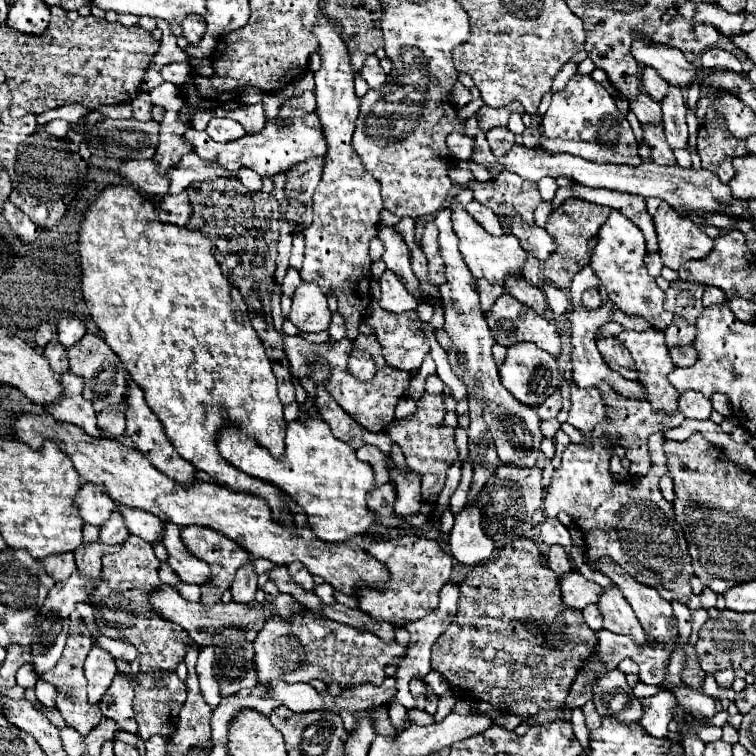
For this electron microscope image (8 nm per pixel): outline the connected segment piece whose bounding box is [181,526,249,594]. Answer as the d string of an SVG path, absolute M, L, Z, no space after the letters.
M187 526L181 532L181 540L193 556L211 564L213 588L217 594L229 590L237 568L249 562L249 554L239 544L209 528Z

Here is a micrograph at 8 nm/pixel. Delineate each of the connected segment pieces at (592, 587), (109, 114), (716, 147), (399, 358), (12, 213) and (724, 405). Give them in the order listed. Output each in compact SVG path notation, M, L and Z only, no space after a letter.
M567 572L561 576L561 592L563 592L563 602L567 606L583 610L589 604L597 604L603 588L597 586L595 582L585 580L577 572Z
M131 104L103 105L101 108L97 108L97 110L103 112L105 118L130 119L131 116L133 116L133 108L131 108Z
M713 120L713 124L701 124L697 136L697 152L701 156L701 166L719 176L723 184L729 184L733 178L733 156L747 156L745 140L737 140L735 136L725 136L725 124L721 120Z
M373 302L367 308L365 314L365 322L375 330L375 338L381 344L381 354L385 358L385 362L393 368L405 370L409 374L419 372L425 356L429 354L429 340L421 330L421 324L417 320L413 320L409 314L393 314L393 312L385 312L377 302Z
M9 200L5 202L5 208L3 208L3 216L5 220L11 224L11 228L19 234L19 238L23 242L33 242L39 234L39 226L25 214L21 212L17 206L13 206Z
M715 394L713 398L713 408L723 414L723 416L729 416L731 414L731 404L729 404L729 398L725 394Z

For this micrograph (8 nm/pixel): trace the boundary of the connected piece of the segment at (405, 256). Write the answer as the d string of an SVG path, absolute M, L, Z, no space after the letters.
M377 226L377 238L381 238L385 252L383 252L383 262L387 266L387 270L391 270L403 284L405 288L419 300L423 302L421 294L419 294L419 280L415 278L411 264L409 264L409 250L405 240L401 240L401 234L393 228L393 226Z

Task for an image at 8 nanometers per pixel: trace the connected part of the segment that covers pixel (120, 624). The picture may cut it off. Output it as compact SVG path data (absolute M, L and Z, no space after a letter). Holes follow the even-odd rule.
M129 536L127 542L123 542L119 552L111 552L103 556L101 580L105 580L105 586L115 592L93 590L89 598L89 604L97 606L93 608L93 620L99 632L115 640L127 638L141 654L141 660L139 660L141 672L159 672L159 670L175 672L177 666L185 660L187 648L191 644L189 634L179 624L171 624L165 618L161 618L161 614L155 612L149 602L149 594L155 590L161 590L161 580L157 574L159 568L161 568L161 562L157 560L153 546L141 540L139 536ZM135 616L147 622L137 622Z

